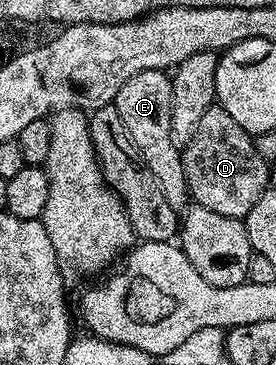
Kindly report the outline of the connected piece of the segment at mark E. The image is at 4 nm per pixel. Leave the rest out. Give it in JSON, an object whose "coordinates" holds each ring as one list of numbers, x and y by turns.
{"coordinates":[[162,69,141,71,133,75,133,79,129,79,121,91,117,91,113,104,139,153,139,160,151,172,157,187,161,187,161,195,165,195,169,207,176,211,182,210,188,204,189,194,183,170,183,155,180,146,171,138,170,76]]}

